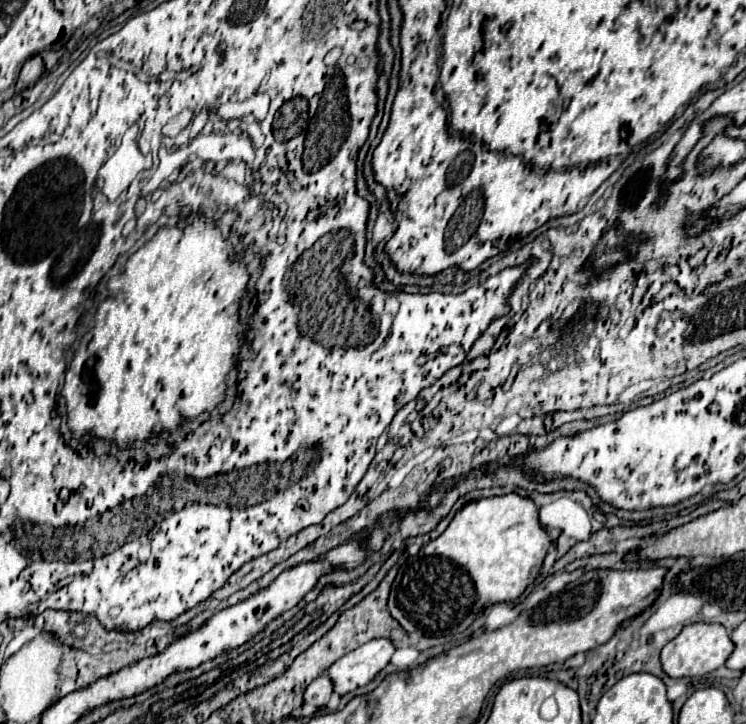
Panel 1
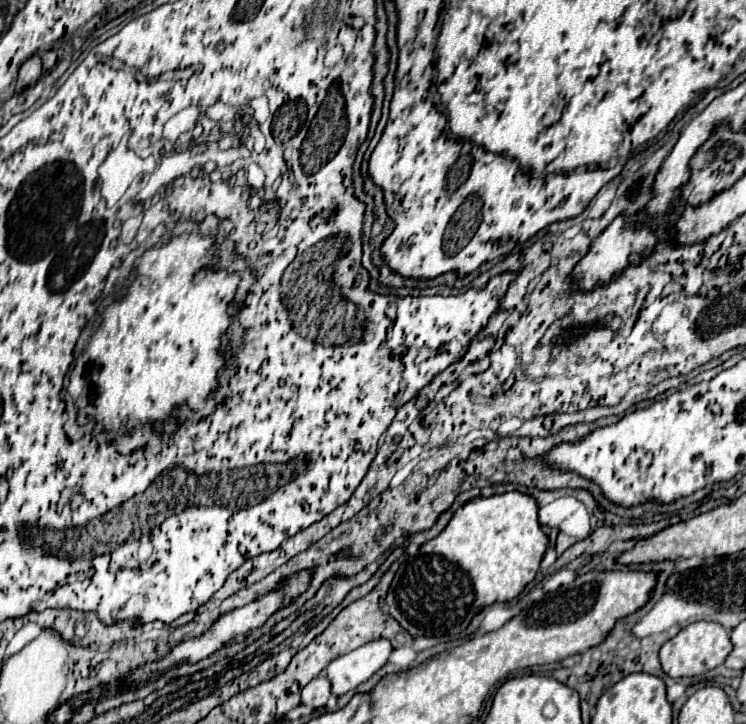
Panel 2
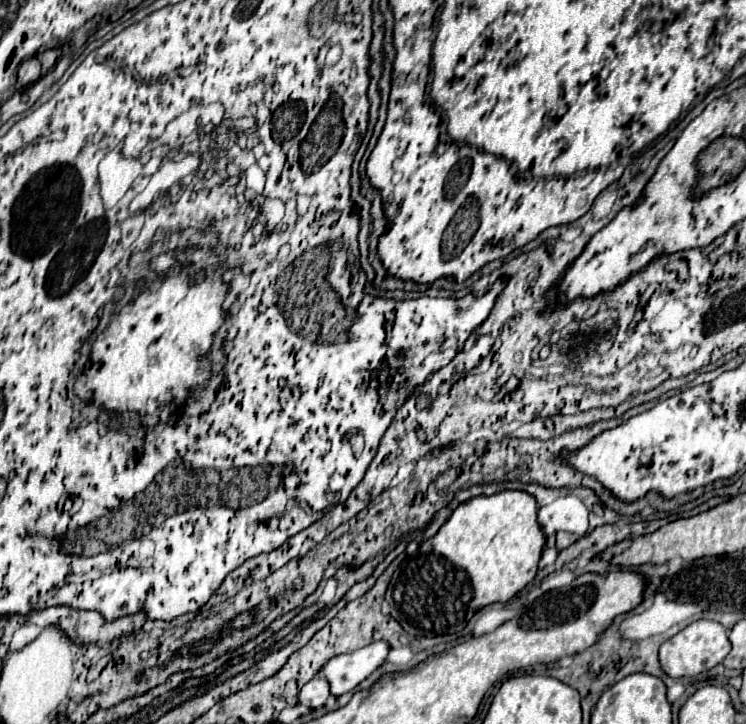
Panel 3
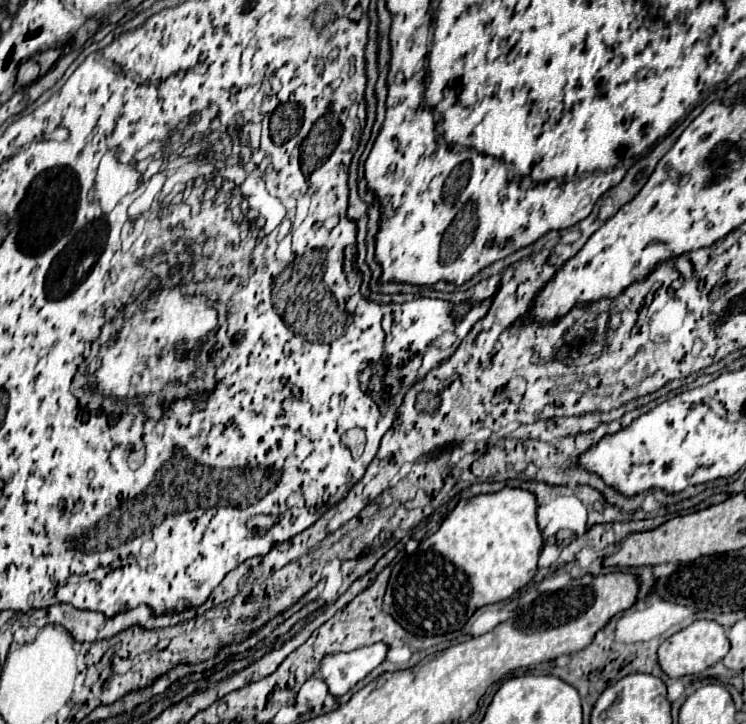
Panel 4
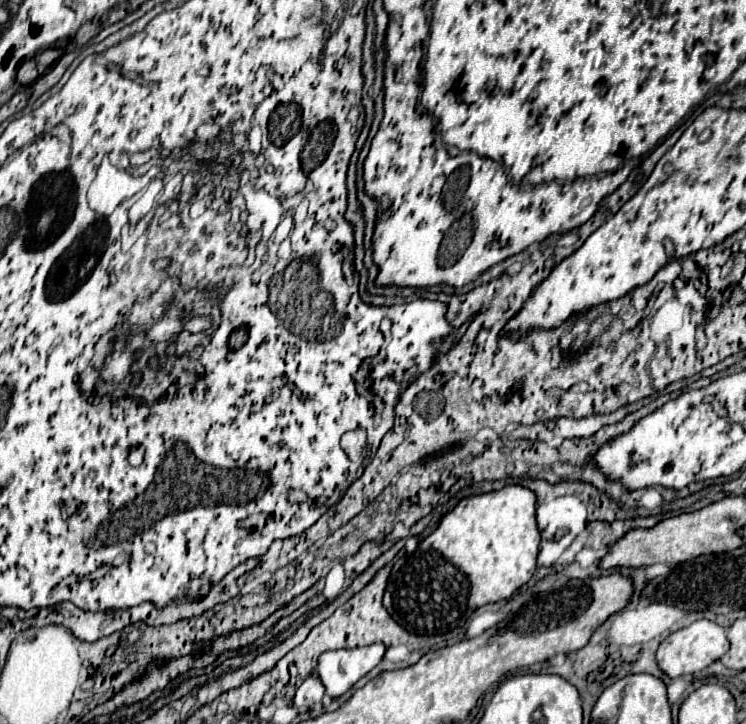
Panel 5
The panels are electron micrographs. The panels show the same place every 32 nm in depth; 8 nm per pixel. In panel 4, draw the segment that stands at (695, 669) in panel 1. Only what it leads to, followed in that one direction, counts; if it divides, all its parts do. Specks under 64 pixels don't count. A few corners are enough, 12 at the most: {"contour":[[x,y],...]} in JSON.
{"contour":[[696,620],[660,644],[670,678],[698,674],[730,650],[726,630]]}

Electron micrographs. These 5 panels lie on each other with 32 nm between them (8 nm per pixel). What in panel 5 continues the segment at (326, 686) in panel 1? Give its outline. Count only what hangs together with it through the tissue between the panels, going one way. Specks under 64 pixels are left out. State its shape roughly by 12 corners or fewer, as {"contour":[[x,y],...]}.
{"contour":[[310,674],[296,690],[292,704],[312,706],[322,702],[324,686]]}

